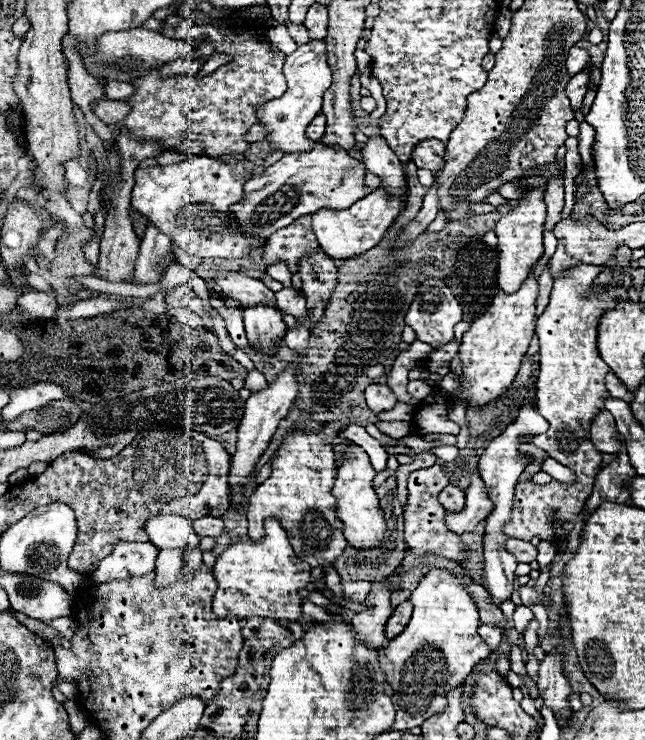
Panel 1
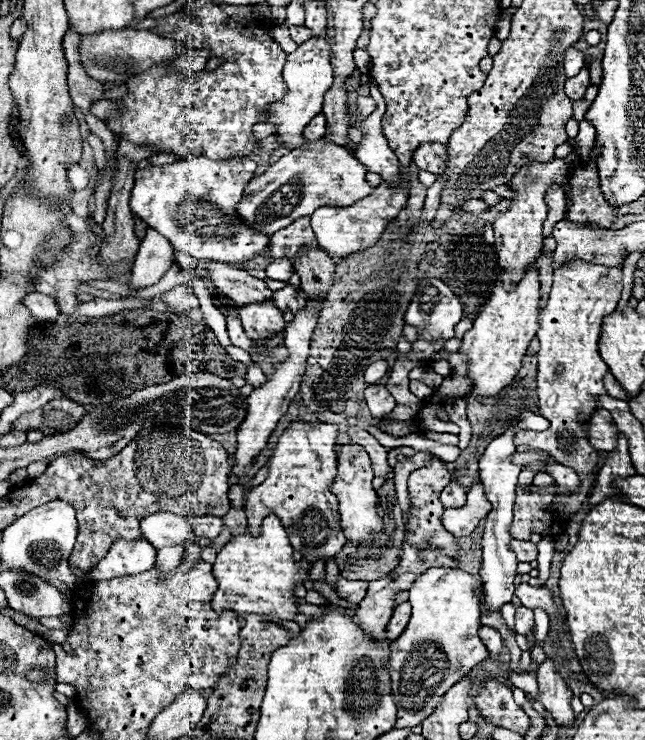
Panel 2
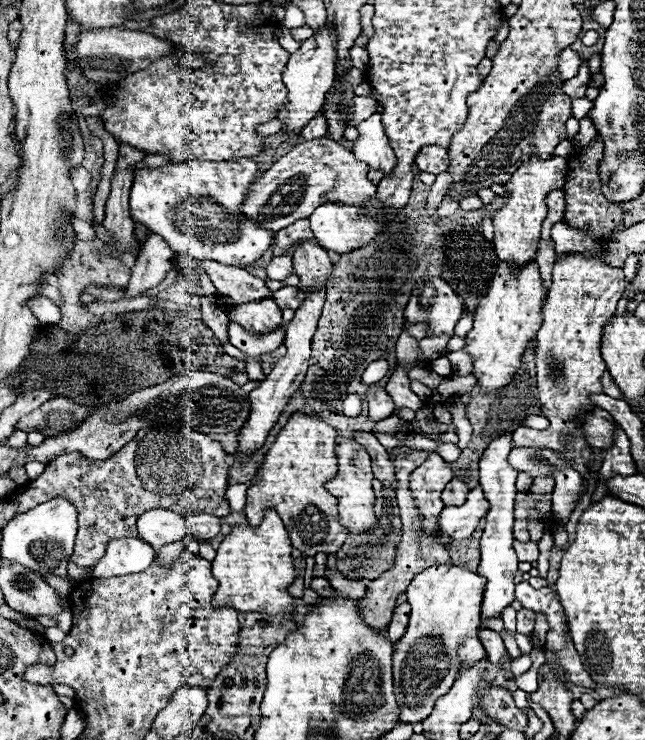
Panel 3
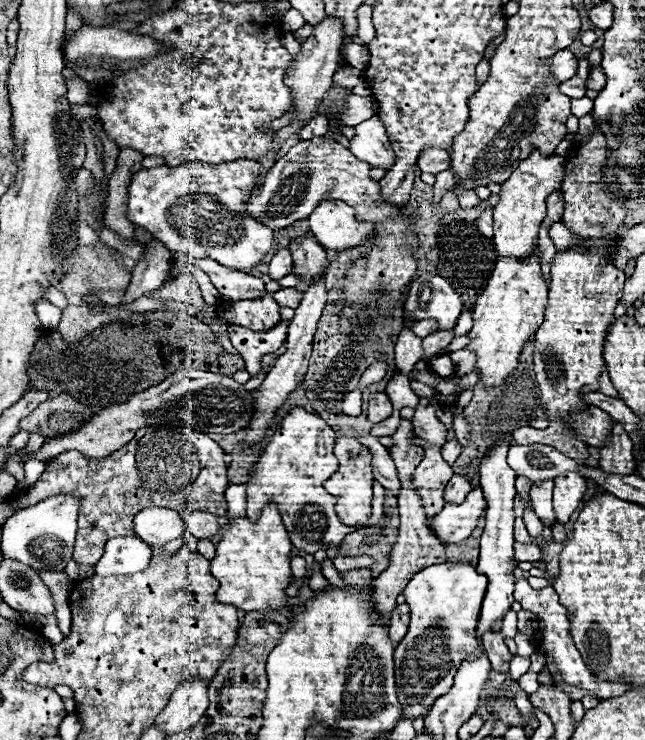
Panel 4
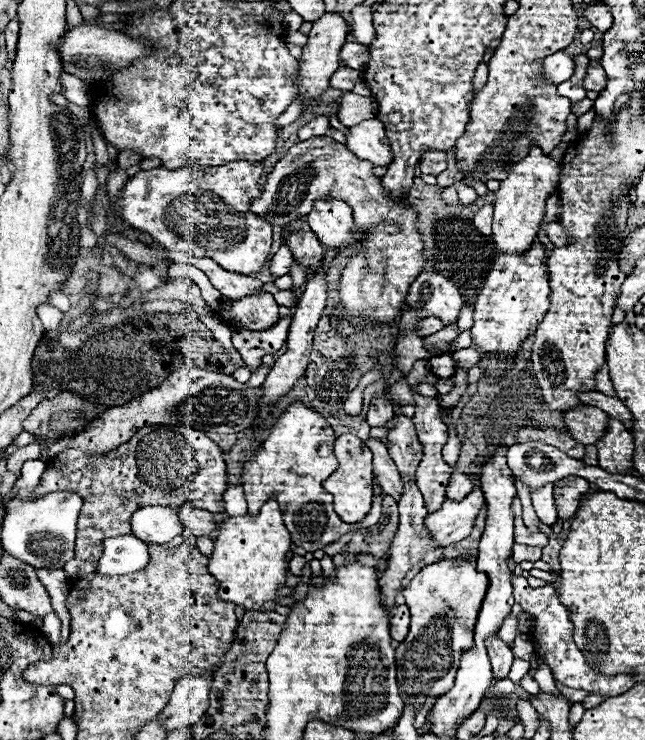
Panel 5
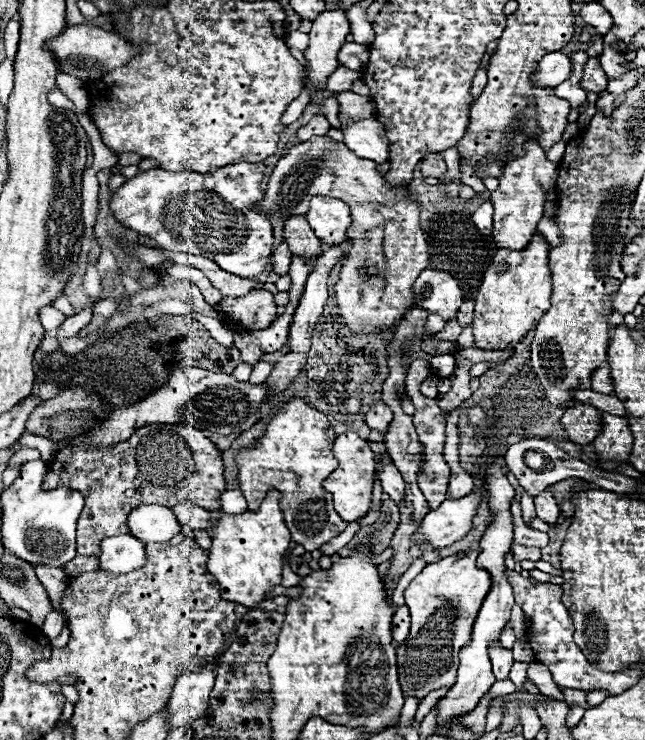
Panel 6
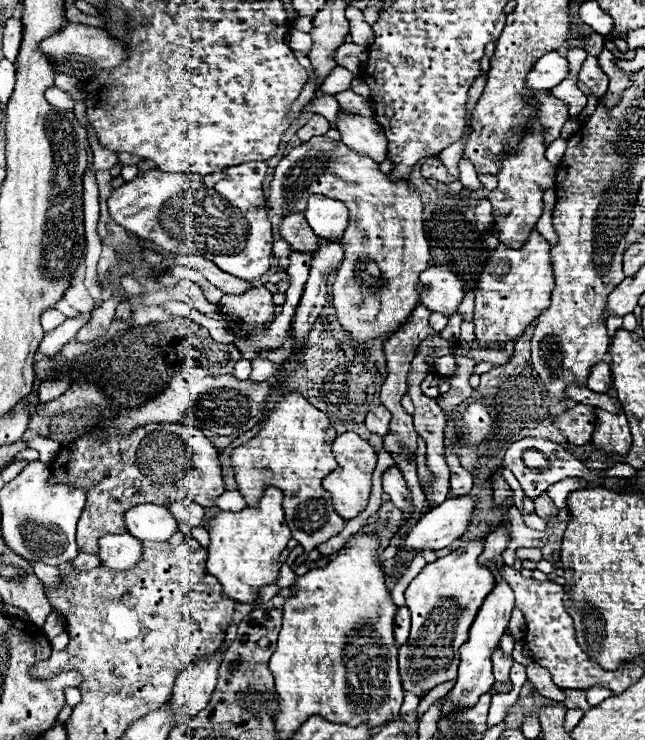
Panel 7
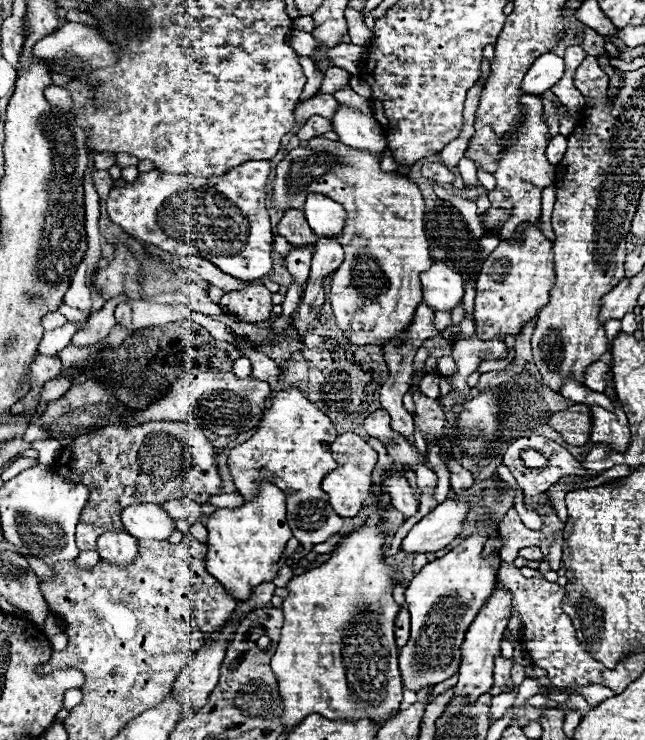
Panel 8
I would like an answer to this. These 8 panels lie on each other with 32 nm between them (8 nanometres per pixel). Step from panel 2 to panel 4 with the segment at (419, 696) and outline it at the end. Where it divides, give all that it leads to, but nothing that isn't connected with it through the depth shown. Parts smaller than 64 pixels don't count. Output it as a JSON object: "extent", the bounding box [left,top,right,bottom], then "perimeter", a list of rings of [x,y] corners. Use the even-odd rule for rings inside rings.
{"extent":[394,562,486,720],"perimeter":[[[454,562],[428,566],[408,582],[402,594],[406,596],[406,604],[410,604],[410,626],[394,650],[396,694],[400,704],[408,710],[408,716],[404,718],[416,720],[422,714],[428,714],[434,700],[452,688],[458,666],[466,658],[482,654],[476,640],[476,626],[486,584],[486,576],[478,574],[472,566]]]}

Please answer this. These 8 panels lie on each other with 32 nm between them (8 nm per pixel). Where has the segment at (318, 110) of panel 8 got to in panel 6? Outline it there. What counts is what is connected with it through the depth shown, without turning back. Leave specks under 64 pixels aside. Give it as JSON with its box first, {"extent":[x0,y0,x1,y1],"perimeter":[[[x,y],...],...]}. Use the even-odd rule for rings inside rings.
{"extent":[318,98,342,128],"perimeter":[[[326,98],[326,100],[318,102],[318,108],[320,108],[322,114],[330,120],[332,128],[341,128],[342,124],[340,124],[340,120],[338,120],[338,102],[336,102],[336,98]]]}

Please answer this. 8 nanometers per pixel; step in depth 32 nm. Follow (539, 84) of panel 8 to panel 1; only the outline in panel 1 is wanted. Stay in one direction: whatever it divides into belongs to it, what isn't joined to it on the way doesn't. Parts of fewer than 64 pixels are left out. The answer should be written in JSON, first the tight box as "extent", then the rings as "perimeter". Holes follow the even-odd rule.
{"extent":[568,48,590,76],"perimeter":[[[570,48],[570,54],[568,54],[568,72],[574,76],[578,72],[582,72],[586,68],[586,64],[590,62],[590,54],[586,48]]]}

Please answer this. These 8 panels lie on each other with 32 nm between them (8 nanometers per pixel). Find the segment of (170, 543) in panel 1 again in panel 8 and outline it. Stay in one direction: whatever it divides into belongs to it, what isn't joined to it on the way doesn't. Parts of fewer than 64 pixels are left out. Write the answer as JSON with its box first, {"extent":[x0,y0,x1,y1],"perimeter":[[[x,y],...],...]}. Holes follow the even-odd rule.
{"extent":[122,504,176,540],"perimeter":[[[134,504],[122,510],[122,524],[138,540],[168,540],[176,530],[174,520],[158,504]]]}

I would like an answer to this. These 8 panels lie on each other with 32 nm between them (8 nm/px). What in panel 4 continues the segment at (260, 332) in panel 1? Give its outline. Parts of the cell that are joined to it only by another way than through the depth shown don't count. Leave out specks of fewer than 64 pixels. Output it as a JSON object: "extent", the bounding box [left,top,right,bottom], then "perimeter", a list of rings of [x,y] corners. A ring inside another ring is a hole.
{"extent":[224,294,282,332],"perimeter":[[[266,294],[256,300],[234,302],[224,312],[226,312],[228,322],[244,326],[254,332],[266,332],[266,330],[278,326],[278,322],[282,320],[280,306],[274,302],[272,294]]]}

